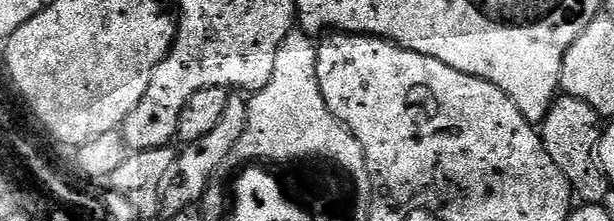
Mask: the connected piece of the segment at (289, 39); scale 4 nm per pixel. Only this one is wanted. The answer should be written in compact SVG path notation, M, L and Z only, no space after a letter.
M296 27L282 39L282 47L278 47L278 59L274 61L274 75L265 89L257 89L251 94L246 119L246 131L242 131L242 139L226 155L226 159L220 165L220 171L231 169L236 162L244 158L254 157L296 157L296 153L324 153L324 157L336 157L344 169L352 169L360 182L368 185L368 164L364 158L362 147L358 139L349 131L347 125L342 124L338 118L326 107L326 99L322 99L320 80L316 78L318 67L317 42L303 29Z

